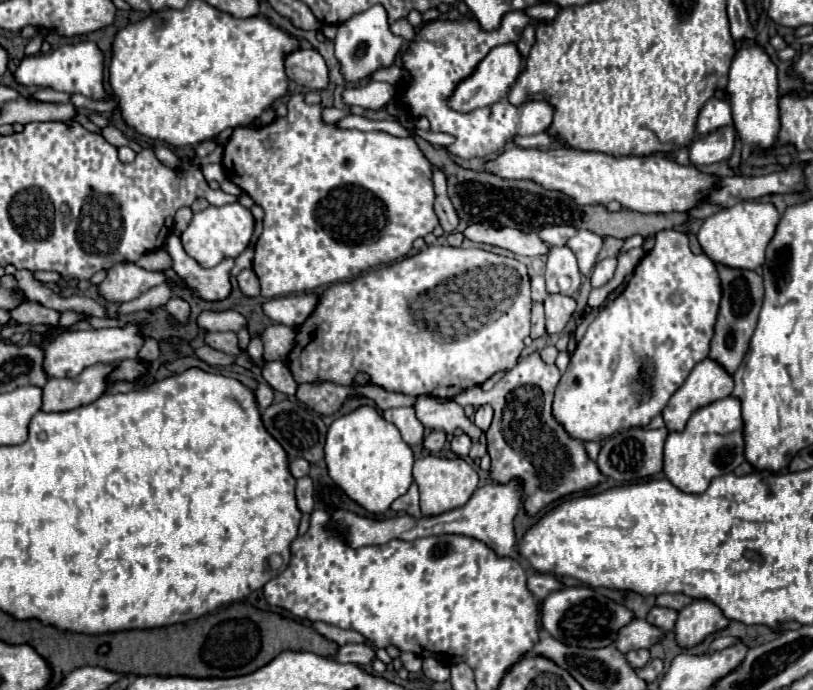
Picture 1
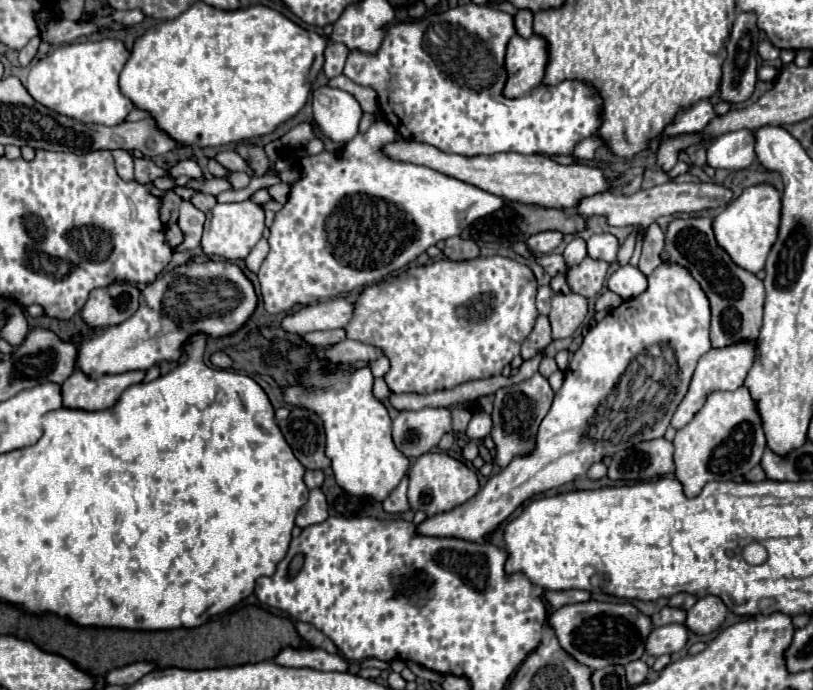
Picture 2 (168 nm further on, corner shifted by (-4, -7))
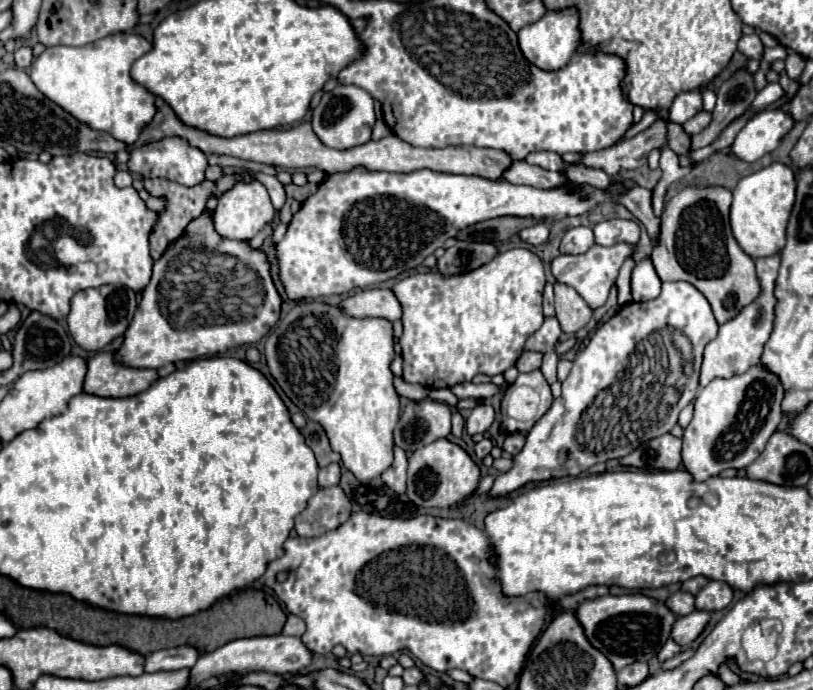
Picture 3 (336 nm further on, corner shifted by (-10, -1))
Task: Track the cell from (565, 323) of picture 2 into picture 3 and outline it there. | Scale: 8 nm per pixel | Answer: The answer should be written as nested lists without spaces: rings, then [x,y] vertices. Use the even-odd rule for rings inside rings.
[[[556,282],[554,284],[556,294],[556,318],[566,334],[576,334],[580,328],[584,328],[592,318],[592,308],[586,304],[586,300],[570,286]]]

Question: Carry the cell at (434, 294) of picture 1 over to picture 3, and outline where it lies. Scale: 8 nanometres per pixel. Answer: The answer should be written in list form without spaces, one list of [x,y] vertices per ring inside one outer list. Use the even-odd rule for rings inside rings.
[[[514,248],[514,250],[502,252],[494,260],[490,260],[488,264],[484,264],[484,266],[472,270],[472,272],[466,272],[466,274],[444,276],[438,270],[428,270],[428,272],[414,274],[414,276],[408,276],[408,278],[396,282],[392,286],[392,292],[398,298],[398,302],[402,304],[402,326],[404,326],[404,332],[402,332],[400,340],[398,340],[400,346],[402,346],[402,358],[404,358],[404,374],[402,374],[402,378],[406,382],[410,382],[410,384],[422,384],[422,386],[428,386],[428,388],[452,388],[452,386],[456,386],[460,382],[470,382],[476,374],[496,376],[496,374],[506,372],[518,360],[518,356],[520,356],[520,352],[524,348],[526,338],[532,336],[542,326],[542,322],[544,322],[542,295],[546,283],[542,260],[536,254],[532,254],[530,250],[526,250],[526,248]]]

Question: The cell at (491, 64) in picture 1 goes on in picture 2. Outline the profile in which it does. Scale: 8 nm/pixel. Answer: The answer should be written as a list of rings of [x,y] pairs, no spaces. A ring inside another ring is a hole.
[[[532,34],[530,38],[512,36],[506,52],[508,82],[504,94],[518,98],[528,94],[534,86],[540,86],[548,66],[548,44],[542,36]]]

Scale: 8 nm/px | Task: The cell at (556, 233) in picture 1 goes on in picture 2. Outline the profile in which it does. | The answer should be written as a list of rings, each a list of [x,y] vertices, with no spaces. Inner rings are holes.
[[[540,232],[540,234],[534,234],[526,240],[526,246],[534,252],[542,252],[542,254],[548,254],[552,252],[558,244],[562,242],[562,234],[560,232]]]

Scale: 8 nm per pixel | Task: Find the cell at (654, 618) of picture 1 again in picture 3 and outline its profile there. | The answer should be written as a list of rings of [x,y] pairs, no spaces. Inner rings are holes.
[[[676,592],[672,596],[668,596],[666,606],[676,614],[676,616],[686,616],[694,610],[694,596],[688,592]]]

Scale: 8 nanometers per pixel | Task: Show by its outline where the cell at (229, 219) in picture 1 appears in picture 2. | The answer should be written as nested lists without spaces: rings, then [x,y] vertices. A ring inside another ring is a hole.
[[[252,200],[232,202],[232,204],[216,204],[206,214],[202,248],[208,256],[222,256],[226,260],[240,260],[250,254],[254,244],[262,238],[264,232],[264,208]]]

